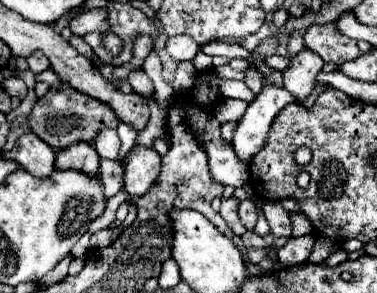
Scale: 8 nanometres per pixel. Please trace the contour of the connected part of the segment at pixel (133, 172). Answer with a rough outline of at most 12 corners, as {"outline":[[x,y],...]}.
{"outline":[[136,144],[124,164],[124,190],[144,196],[160,174],[160,154]]}

